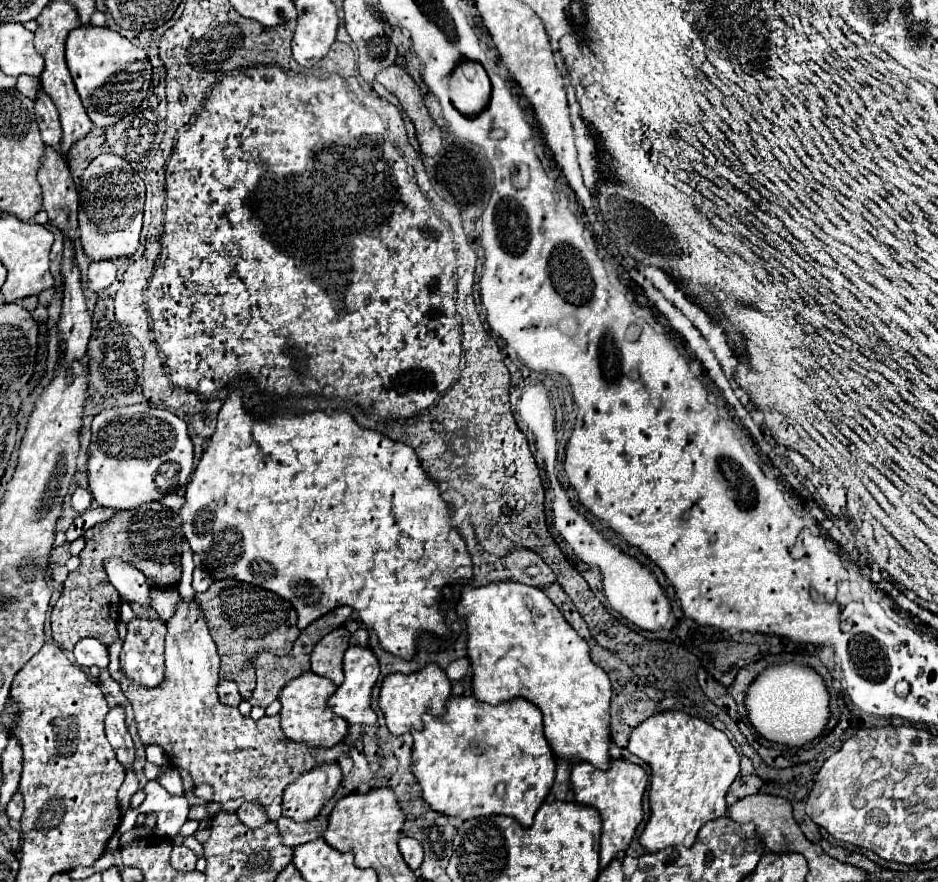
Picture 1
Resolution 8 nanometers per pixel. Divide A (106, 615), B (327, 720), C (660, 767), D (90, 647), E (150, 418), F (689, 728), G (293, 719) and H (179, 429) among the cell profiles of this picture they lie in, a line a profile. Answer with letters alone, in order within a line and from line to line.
A
B G
C F
D
E H

